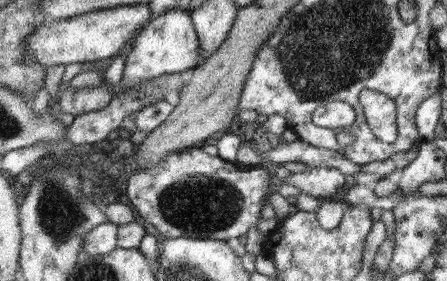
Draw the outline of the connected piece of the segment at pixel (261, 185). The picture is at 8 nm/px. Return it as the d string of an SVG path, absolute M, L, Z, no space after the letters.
M192 147L180 153L168 153L164 161L148 169L134 169L134 173L127 176L124 193L128 198L127 203L133 205L135 213L156 227L161 238L186 237L226 241L246 235L248 229L260 221L262 203L268 195L268 183L270 187L272 185L268 172L262 165L242 170L234 162L226 161L220 156L210 156L202 147Z

